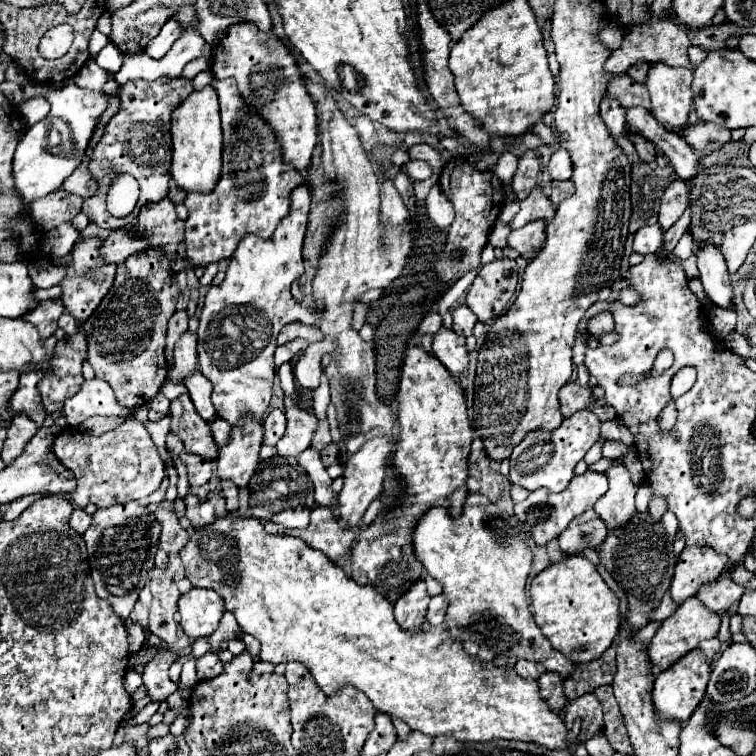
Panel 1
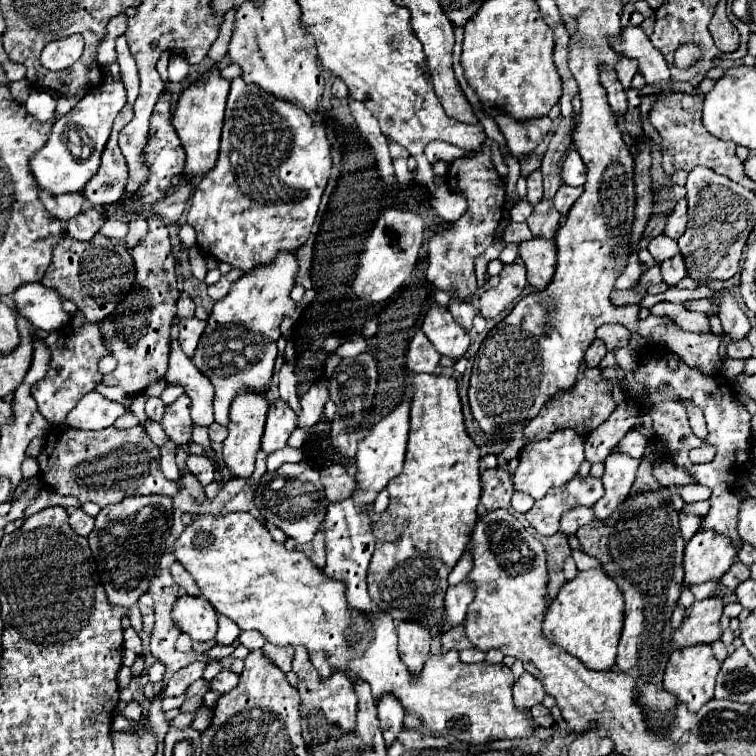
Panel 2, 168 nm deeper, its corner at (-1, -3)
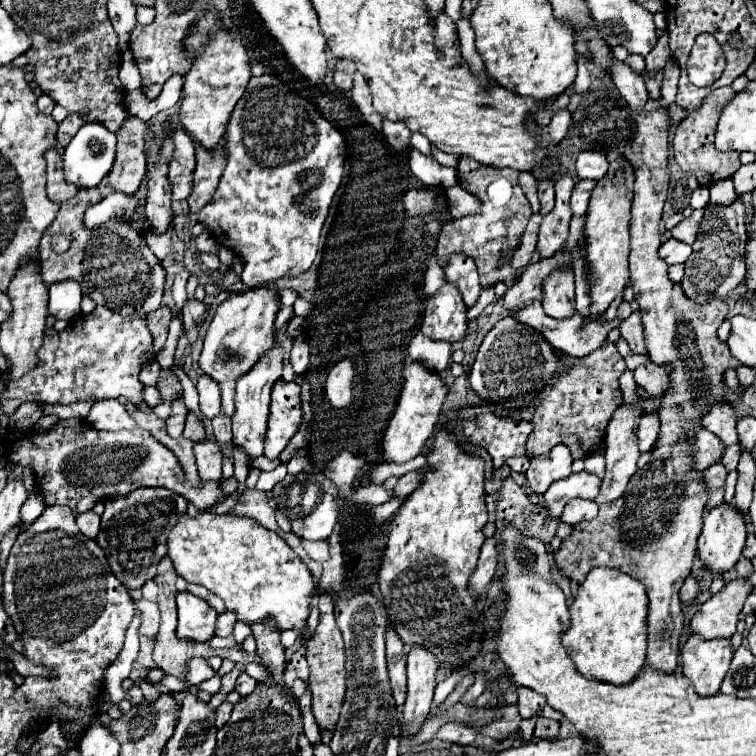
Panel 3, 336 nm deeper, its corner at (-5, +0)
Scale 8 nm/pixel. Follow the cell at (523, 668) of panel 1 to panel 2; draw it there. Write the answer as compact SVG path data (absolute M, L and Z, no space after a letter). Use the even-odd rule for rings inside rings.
M525 672L513 686L513 700L515 700L515 708L519 710L531 710L535 704L539 704L543 700L545 692L543 692L543 684L533 678L529 672Z

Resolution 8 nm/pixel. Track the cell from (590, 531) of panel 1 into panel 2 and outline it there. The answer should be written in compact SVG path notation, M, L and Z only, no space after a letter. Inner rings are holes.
M577 506L575 510L567 510L567 514L563 514L563 518L561 518L561 532L565 536L571 536L571 534L577 532L577 528L591 522L591 518L595 518L593 508Z

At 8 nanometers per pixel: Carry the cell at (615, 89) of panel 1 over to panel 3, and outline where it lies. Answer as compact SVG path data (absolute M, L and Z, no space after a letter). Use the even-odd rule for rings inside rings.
M719 87L719 89L715 89L711 95L707 95L703 99L703 103L697 109L687 111L687 117L681 119L681 123L675 129L675 137L673 137L675 161L677 161L677 165L685 173L695 175L701 185L713 185L713 183L717 183L721 179L733 177L735 171L741 167L739 153L721 153L713 145L715 123L719 119L719 111L723 109L723 103L727 103L727 99L731 99L731 95L733 95L731 87Z

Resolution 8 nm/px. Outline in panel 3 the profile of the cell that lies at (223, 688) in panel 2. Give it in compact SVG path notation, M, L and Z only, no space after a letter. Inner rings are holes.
M243 671L243 673L237 677L235 691L237 691L241 697L245 697L245 695L249 695L253 689L255 689L255 679L253 679L253 677L249 677L249 675Z

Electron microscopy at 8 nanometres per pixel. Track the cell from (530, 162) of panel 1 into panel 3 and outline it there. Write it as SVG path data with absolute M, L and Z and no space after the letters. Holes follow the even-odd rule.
M539 181L537 195L539 195L539 201L541 201L541 215L545 215L547 211L551 211L553 199L555 199L555 193L553 193L553 181Z

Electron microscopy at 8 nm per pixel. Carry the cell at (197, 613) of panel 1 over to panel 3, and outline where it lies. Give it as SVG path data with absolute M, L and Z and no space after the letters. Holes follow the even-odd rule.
M177 593L177 611L179 611L179 625L177 635L191 641L209 641L215 635L215 625L219 613L207 605L207 601L191 595L191 593Z

